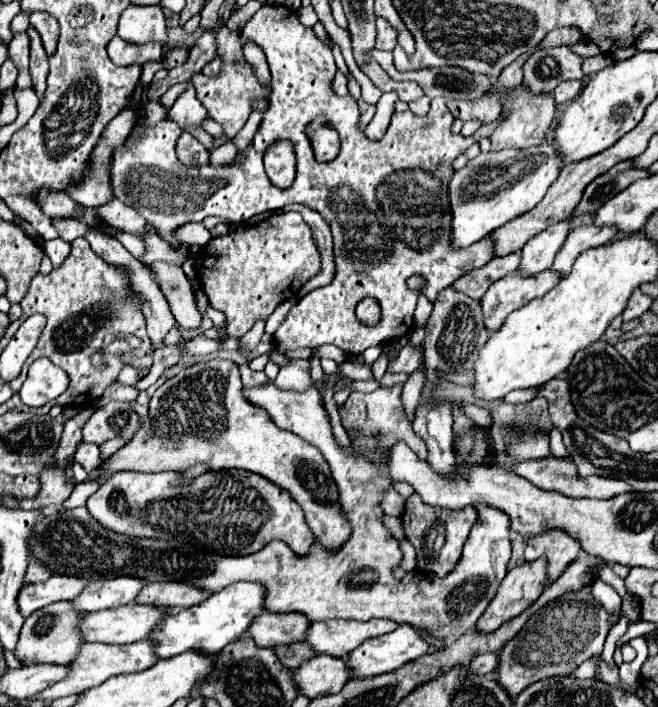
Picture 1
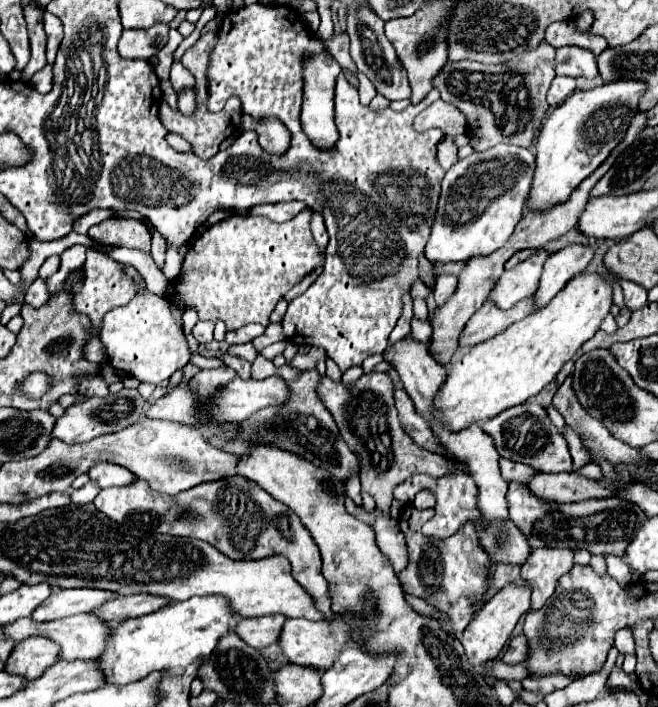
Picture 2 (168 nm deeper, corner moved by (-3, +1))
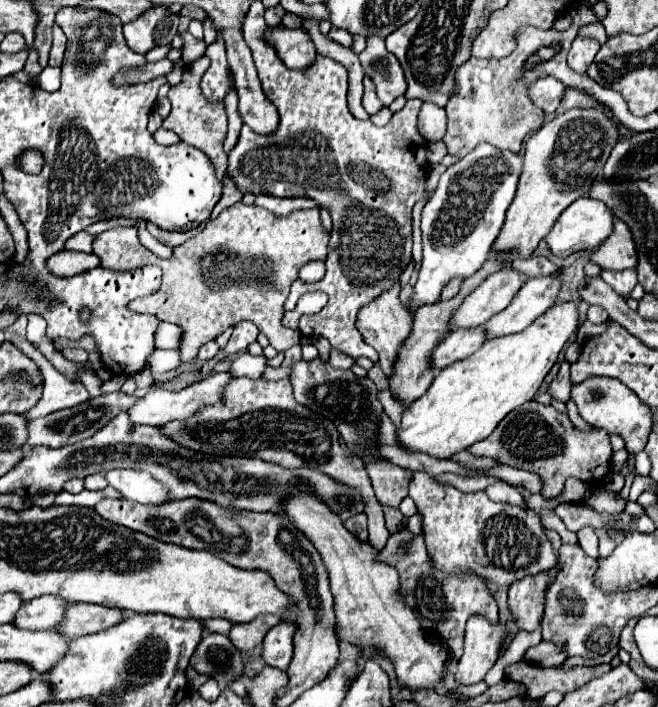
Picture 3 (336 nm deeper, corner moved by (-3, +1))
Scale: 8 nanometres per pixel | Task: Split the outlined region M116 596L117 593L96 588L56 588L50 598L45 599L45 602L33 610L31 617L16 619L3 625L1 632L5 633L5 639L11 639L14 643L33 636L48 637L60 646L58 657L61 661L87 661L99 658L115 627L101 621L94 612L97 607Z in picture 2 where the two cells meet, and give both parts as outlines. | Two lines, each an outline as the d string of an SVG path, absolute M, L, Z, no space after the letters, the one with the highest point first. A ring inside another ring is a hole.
M56 588L50 598L33 610L31 617L37 622L49 622L75 614L95 612L97 607L116 596L117 593L96 588Z
M94 612L75 614L75 616L67 616L67 618L49 622L37 622L32 617L25 617L1 626L1 632L5 633L5 639L11 639L14 643L33 636L48 637L49 640L60 646L58 657L61 661L87 661L99 658L114 629L114 625L101 621L101 618L97 617Z

